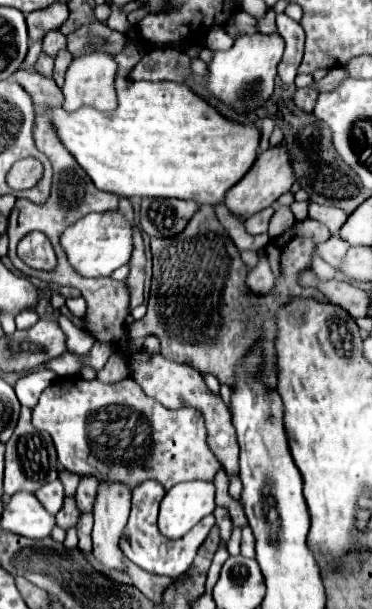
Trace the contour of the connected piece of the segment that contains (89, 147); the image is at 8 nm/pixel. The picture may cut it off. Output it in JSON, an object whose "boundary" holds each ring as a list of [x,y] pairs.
{"boundary":[[[122,54],[116,56],[120,68],[118,68],[118,76],[116,76],[116,94],[118,94],[118,108],[112,110],[112,112],[100,112],[100,110],[94,110],[90,106],[82,106],[80,110],[76,112],[66,112],[62,106],[54,106],[54,108],[42,108],[44,114],[48,114],[62,146],[66,146],[66,150],[76,158],[76,162],[84,168],[84,172],[92,178],[94,186],[98,190],[104,190],[104,192],[114,192],[114,194],[120,194],[120,196],[126,196],[126,198],[132,198],[132,196],[140,196],[140,198],[146,198],[146,196],[158,196],[158,198],[182,198],[182,200],[194,200],[198,204],[218,204],[224,200],[224,194],[228,188],[232,188],[248,170],[250,166],[254,164],[256,160],[256,150],[258,150],[258,142],[260,142],[260,130],[254,126],[254,124],[248,124],[248,126],[242,126],[242,124],[234,124],[234,122],[228,122],[226,118],[222,118],[212,106],[208,106],[202,98],[198,98],[188,86],[184,84],[178,84],[178,82],[148,82],[148,80],[140,80],[140,82],[132,82],[128,80],[128,72],[130,70],[122,70]]]}

